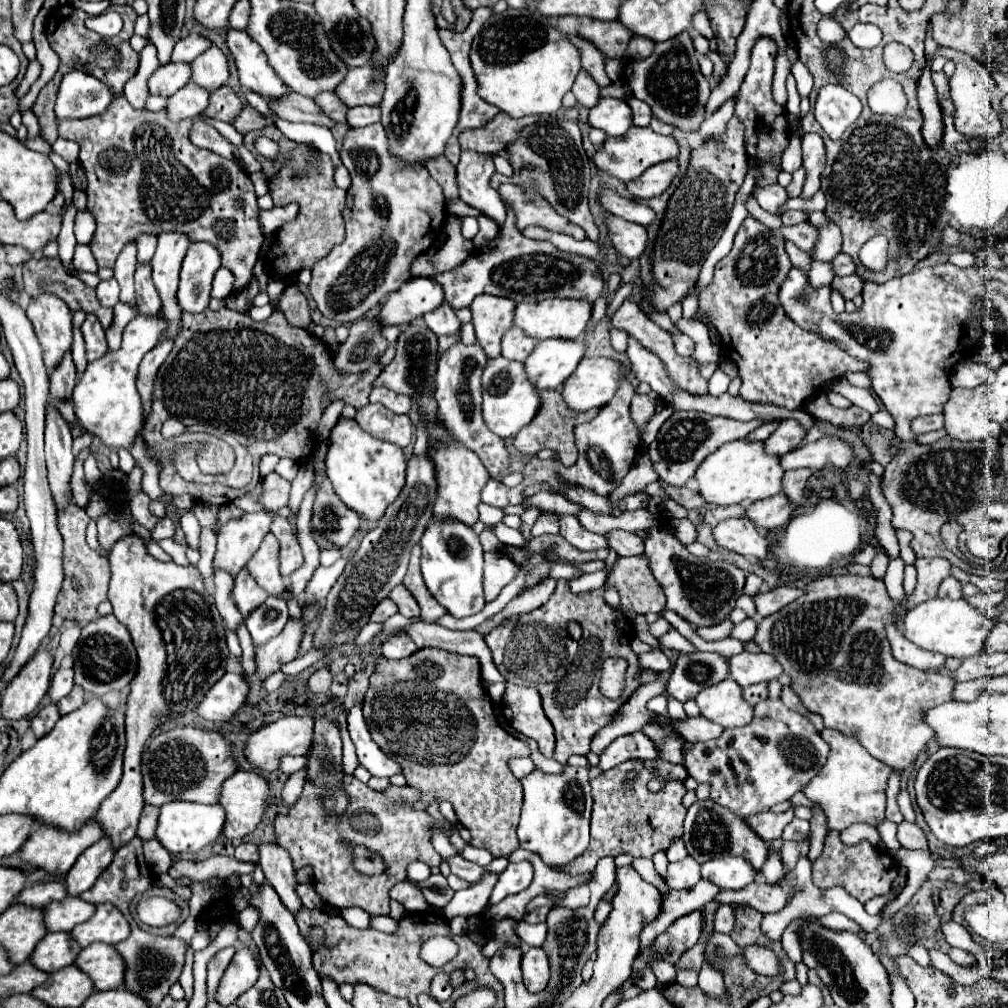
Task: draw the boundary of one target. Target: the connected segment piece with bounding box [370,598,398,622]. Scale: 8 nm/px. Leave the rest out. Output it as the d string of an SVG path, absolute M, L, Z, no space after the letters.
M386 598L386 600L382 600L382 602L372 610L370 620L374 620L374 622L384 622L386 618L390 618L390 616L396 614L396 612L398 612L398 608L394 608L394 604Z

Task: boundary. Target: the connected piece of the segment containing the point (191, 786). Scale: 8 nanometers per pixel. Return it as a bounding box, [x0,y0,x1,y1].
[142,726,236,806]

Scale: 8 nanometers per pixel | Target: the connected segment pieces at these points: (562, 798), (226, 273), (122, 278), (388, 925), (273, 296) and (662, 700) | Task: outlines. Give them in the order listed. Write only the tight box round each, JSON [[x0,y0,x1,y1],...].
[[517,766,592,868],[212,268,234,298],[114,242,136,306],[370,916,398,932],[268,280,286,310],[648,694,668,716]]

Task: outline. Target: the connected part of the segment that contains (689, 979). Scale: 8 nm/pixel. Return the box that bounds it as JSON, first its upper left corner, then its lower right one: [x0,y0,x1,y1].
[676,970,698,988]

